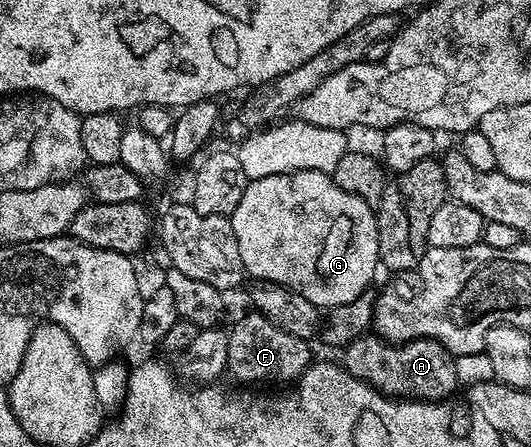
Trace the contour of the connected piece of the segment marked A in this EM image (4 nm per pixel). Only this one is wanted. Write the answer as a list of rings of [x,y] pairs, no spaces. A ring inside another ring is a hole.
[[[368,333],[342,348],[341,355],[342,366],[350,375],[365,381],[382,395],[438,403],[450,400],[454,396],[451,394],[461,387],[455,368],[456,356],[432,339],[414,339],[396,345]]]

